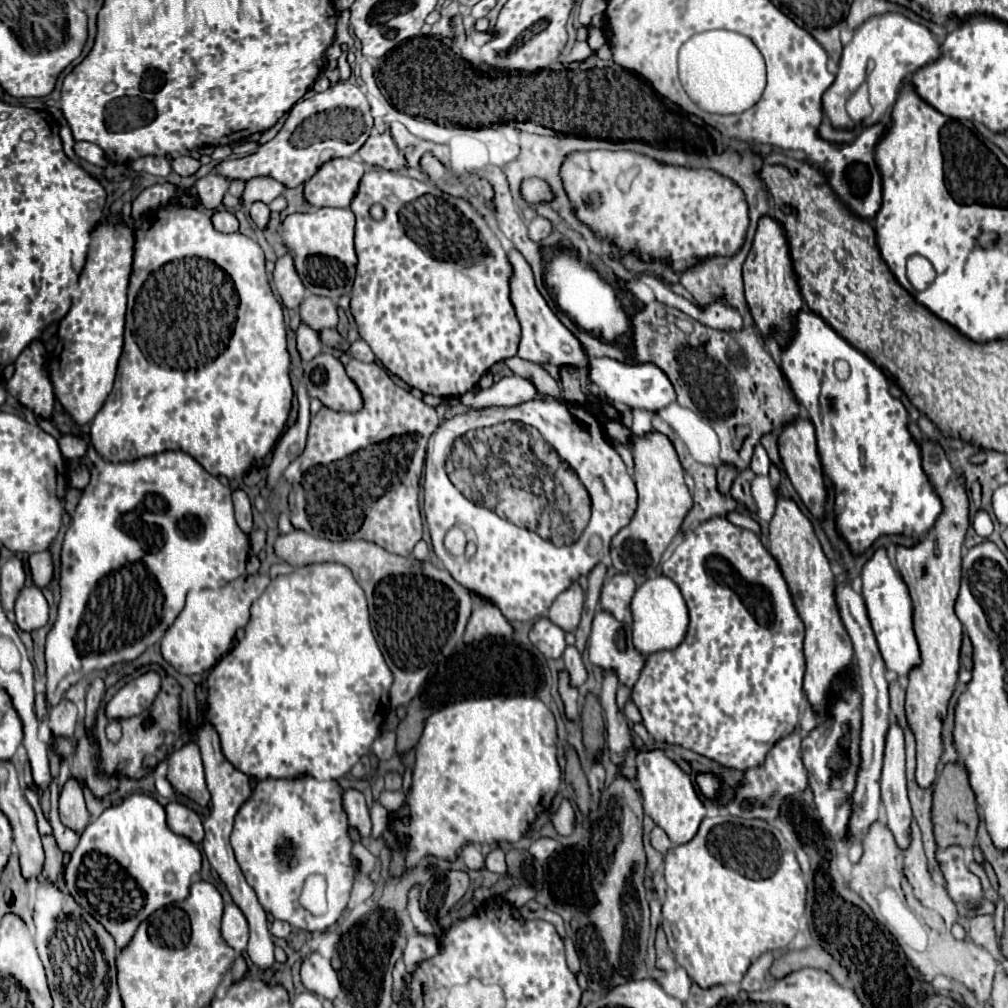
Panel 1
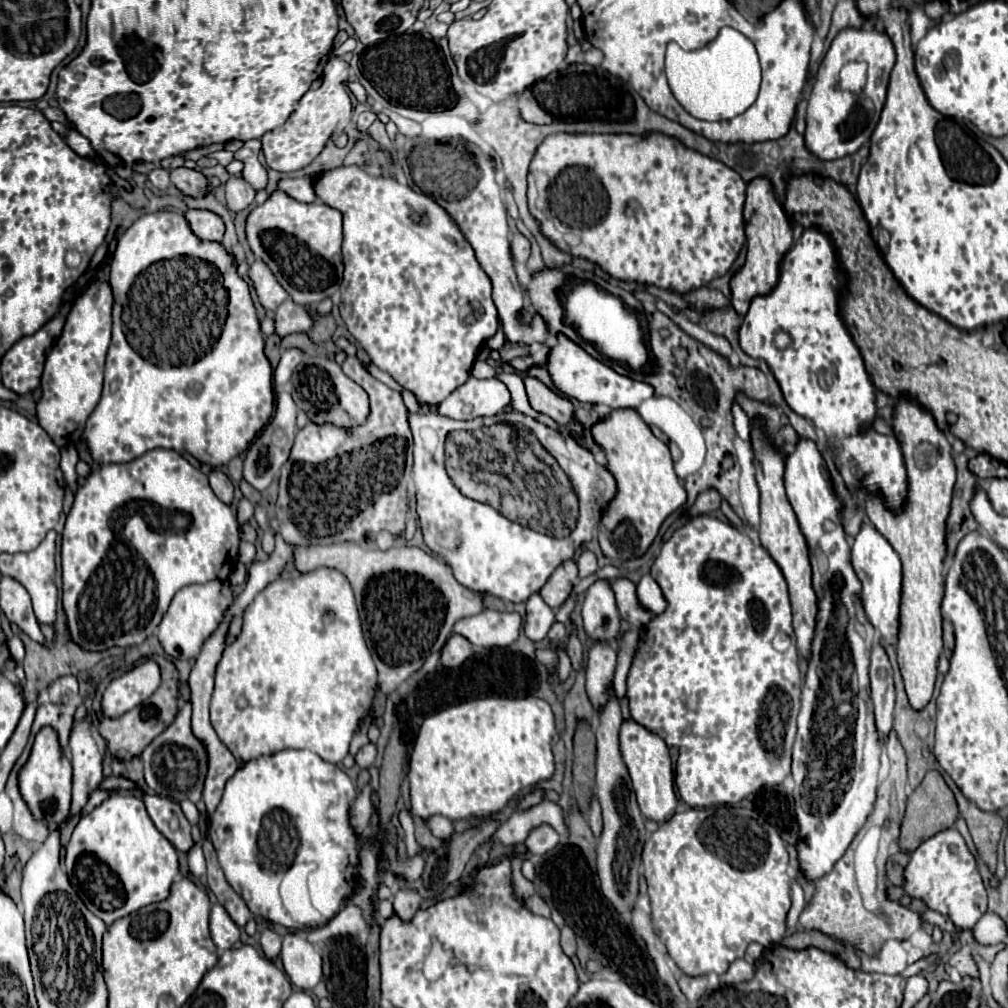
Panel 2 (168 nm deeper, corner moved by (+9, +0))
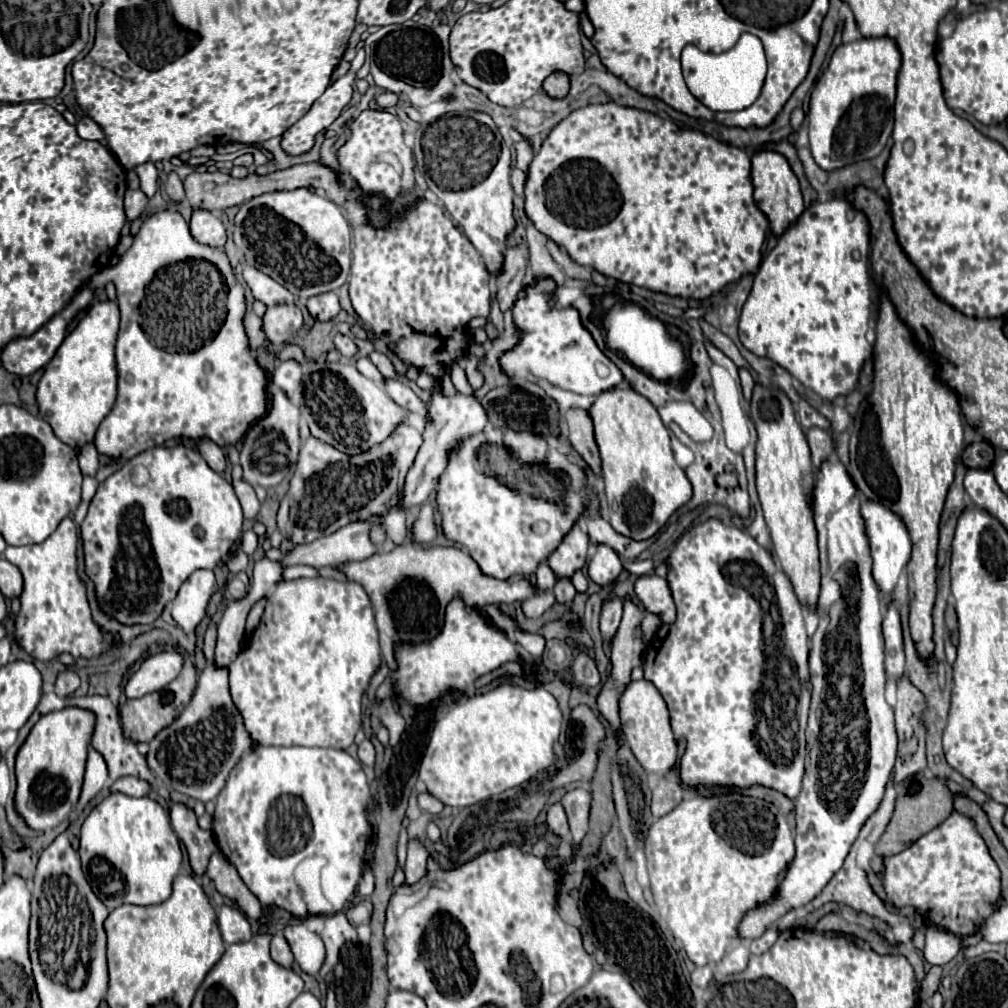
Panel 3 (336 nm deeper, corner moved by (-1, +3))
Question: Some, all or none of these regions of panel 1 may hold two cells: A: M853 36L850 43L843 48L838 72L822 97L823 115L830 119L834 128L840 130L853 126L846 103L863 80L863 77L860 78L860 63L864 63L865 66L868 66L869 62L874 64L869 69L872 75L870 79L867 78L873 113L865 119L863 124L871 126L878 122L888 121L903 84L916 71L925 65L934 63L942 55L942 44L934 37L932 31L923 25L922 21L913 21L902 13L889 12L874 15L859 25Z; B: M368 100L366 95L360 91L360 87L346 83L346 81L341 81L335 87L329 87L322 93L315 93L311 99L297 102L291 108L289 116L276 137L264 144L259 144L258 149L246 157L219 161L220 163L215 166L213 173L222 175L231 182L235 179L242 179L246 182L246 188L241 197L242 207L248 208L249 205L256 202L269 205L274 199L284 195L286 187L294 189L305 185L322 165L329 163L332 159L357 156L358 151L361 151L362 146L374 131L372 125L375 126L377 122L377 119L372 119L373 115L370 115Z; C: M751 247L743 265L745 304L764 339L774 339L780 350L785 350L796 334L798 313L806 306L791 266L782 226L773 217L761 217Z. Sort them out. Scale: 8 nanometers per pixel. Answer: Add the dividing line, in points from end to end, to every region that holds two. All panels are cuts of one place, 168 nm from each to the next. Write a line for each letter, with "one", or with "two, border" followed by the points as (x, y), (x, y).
A: one
B: two, border (246, 182), (251, 178), (264, 175), (274, 178), (284, 188)
C: one

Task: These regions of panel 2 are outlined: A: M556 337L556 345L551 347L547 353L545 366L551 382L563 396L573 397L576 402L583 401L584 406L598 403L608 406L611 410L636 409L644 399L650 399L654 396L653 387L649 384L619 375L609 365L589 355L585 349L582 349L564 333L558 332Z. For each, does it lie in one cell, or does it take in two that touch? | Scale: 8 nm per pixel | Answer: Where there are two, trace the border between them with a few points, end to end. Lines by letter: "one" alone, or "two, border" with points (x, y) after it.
A: one

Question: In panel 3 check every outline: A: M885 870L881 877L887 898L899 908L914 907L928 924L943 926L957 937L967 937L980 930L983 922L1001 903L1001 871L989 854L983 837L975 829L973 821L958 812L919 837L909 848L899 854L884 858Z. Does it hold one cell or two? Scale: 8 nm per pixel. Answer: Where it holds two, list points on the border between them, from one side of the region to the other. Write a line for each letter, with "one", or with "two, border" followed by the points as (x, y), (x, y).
A: one

